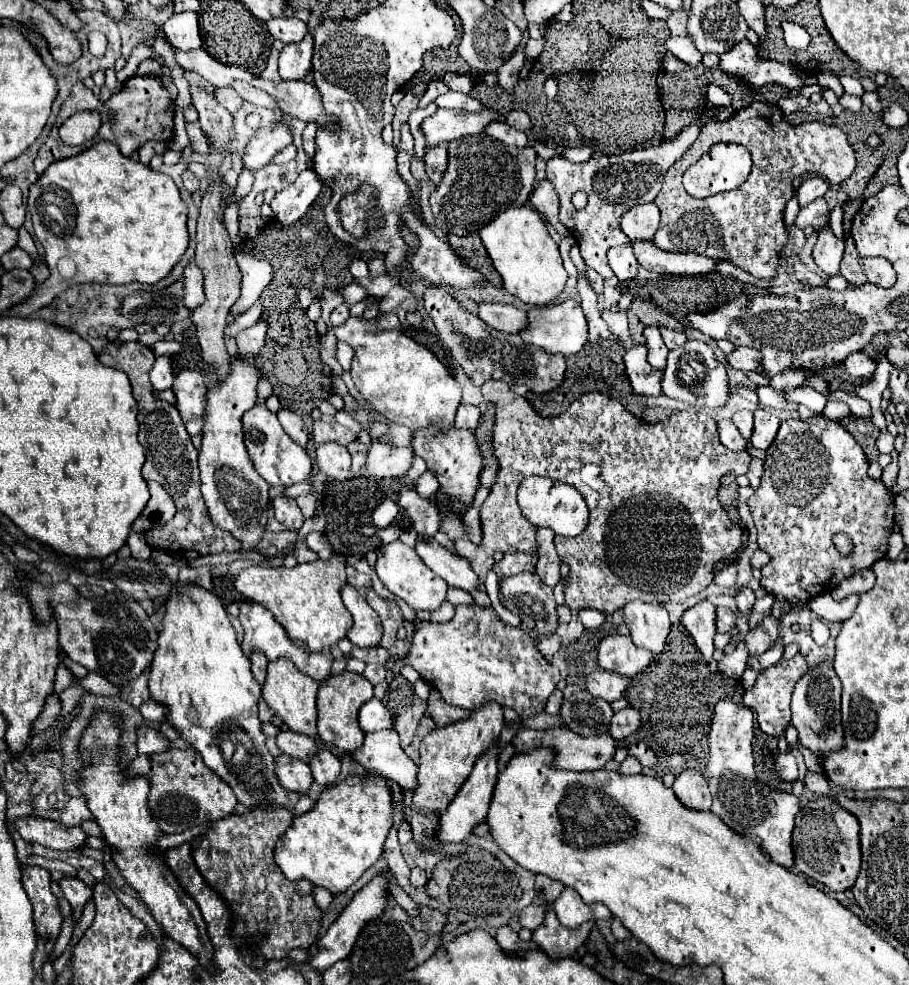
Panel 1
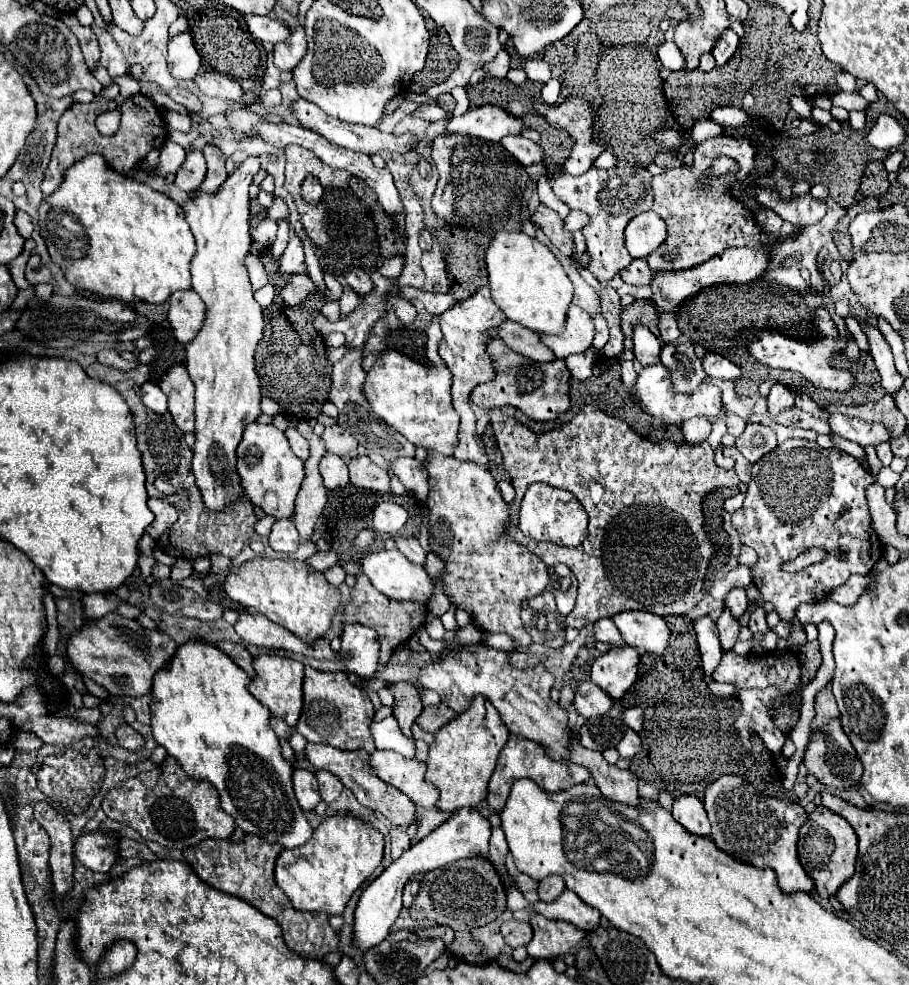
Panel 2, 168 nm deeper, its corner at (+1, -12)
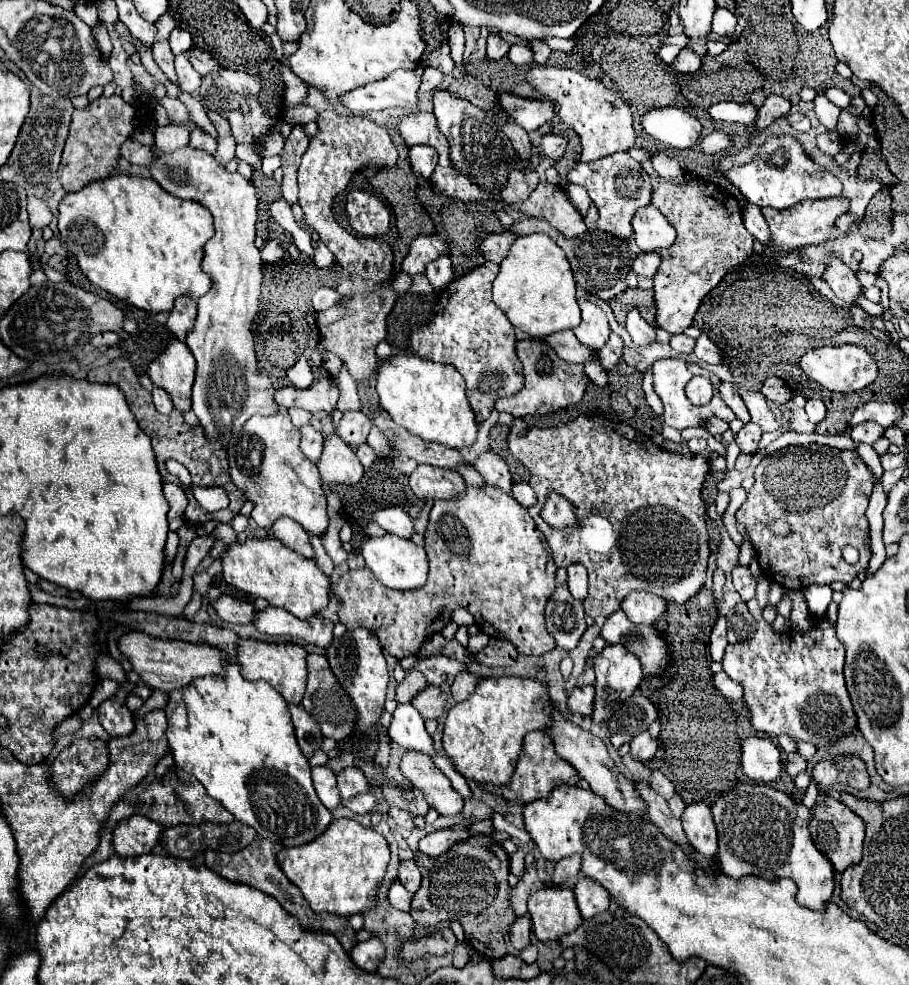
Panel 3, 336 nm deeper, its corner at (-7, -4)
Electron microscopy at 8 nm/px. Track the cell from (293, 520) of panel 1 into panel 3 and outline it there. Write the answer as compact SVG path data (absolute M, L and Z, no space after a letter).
M279 517L271 527L271 535L275 539L279 539L285 547L293 549L295 553L299 553L303 557L313 557L313 549L311 549L307 531L303 527L299 527L299 523L295 523L287 517Z

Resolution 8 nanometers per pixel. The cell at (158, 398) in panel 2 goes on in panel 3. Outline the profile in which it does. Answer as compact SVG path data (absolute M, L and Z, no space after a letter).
M153 387L151 395L153 395L153 403L155 403L155 407L157 407L159 413L163 413L163 415L171 413L171 409L173 409L173 401L171 401L171 397L169 397L169 393L167 393L165 389L161 389L161 387Z

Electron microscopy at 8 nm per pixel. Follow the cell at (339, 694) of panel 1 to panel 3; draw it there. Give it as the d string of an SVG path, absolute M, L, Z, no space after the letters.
M311 653L307 657L307 669L309 669L309 677L307 677L307 691L305 691L305 697L301 701L303 709L317 721L323 737L329 737L335 741L349 739L355 731L355 725L357 725L357 715L355 715L357 711L355 711L353 701L349 699L347 691L341 687L337 677L333 675L329 661L323 655Z

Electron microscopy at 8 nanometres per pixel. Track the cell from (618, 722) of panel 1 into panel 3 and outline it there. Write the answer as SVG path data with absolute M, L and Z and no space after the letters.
M643 731L643 733L639 733L639 735L635 735L631 739L631 755L633 755L633 759L649 761L649 759L655 757L655 751L657 751L657 743L647 731Z

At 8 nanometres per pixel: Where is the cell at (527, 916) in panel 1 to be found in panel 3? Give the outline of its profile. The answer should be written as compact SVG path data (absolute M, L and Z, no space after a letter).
M529 915L515 919L515 923L509 929L509 939L513 947L519 951L531 943L531 917Z

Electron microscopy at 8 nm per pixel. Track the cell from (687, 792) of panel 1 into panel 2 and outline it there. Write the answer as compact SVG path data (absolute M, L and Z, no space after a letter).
M681 795L673 803L673 817L693 835L709 837L709 819L705 813L705 805L695 795Z

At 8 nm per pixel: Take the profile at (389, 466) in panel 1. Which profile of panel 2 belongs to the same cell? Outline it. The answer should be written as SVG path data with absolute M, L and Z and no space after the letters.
M411 457L397 459L395 463L391 463L391 469L409 493L413 493L415 497L419 497L423 501L427 499L427 495L429 495L427 469L417 459L411 459Z

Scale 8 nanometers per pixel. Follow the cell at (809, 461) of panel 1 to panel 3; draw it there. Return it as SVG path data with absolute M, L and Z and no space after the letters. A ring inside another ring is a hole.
M789 445L781 451L765 455L755 469L755 485L747 493L747 501L737 511L737 521L745 525L751 545L755 549L757 561L761 565L763 575L781 585L783 589L803 591L811 585L831 585L833 581L851 583L857 579L857 573L867 569L869 565L869 523L865 519L865 509L869 503L869 495L875 485L875 475L871 469L859 459L857 451L835 449L827 445ZM779 519L789 525L789 533L775 535L771 531L771 521ZM845 545L853 545L859 551L859 561L855 565L845 563L841 549Z

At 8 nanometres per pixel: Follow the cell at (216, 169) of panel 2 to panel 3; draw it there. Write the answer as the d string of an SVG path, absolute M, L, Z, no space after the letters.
M209 113L209 119L213 121L215 129L217 129L217 143L219 149L215 153L215 159L219 165L227 165L229 161L235 159L235 139L231 135L231 127L227 123L227 119L223 119L219 113Z

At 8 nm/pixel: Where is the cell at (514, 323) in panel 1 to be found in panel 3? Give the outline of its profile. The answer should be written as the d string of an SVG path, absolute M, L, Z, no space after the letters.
M559 331L555 335L547 335L543 339L539 339L551 347L555 347L555 353L569 363L585 363L593 357L593 349L583 347L577 337L573 335L573 331Z

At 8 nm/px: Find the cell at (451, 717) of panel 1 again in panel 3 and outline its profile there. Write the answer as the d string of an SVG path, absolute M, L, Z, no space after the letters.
M429 685L411 703L421 713L423 719L439 719L447 707L447 693L441 687Z

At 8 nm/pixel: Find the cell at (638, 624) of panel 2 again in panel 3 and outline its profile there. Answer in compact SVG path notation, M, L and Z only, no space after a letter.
M635 591L627 595L627 599L621 603L621 609L633 625L653 625L655 621L665 617L667 603L657 595Z

